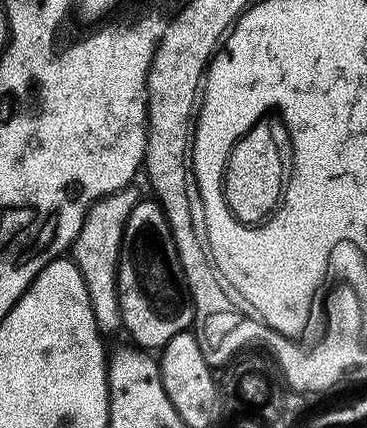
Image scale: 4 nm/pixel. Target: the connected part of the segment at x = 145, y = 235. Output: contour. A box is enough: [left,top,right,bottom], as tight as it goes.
[117,201,195,353]

